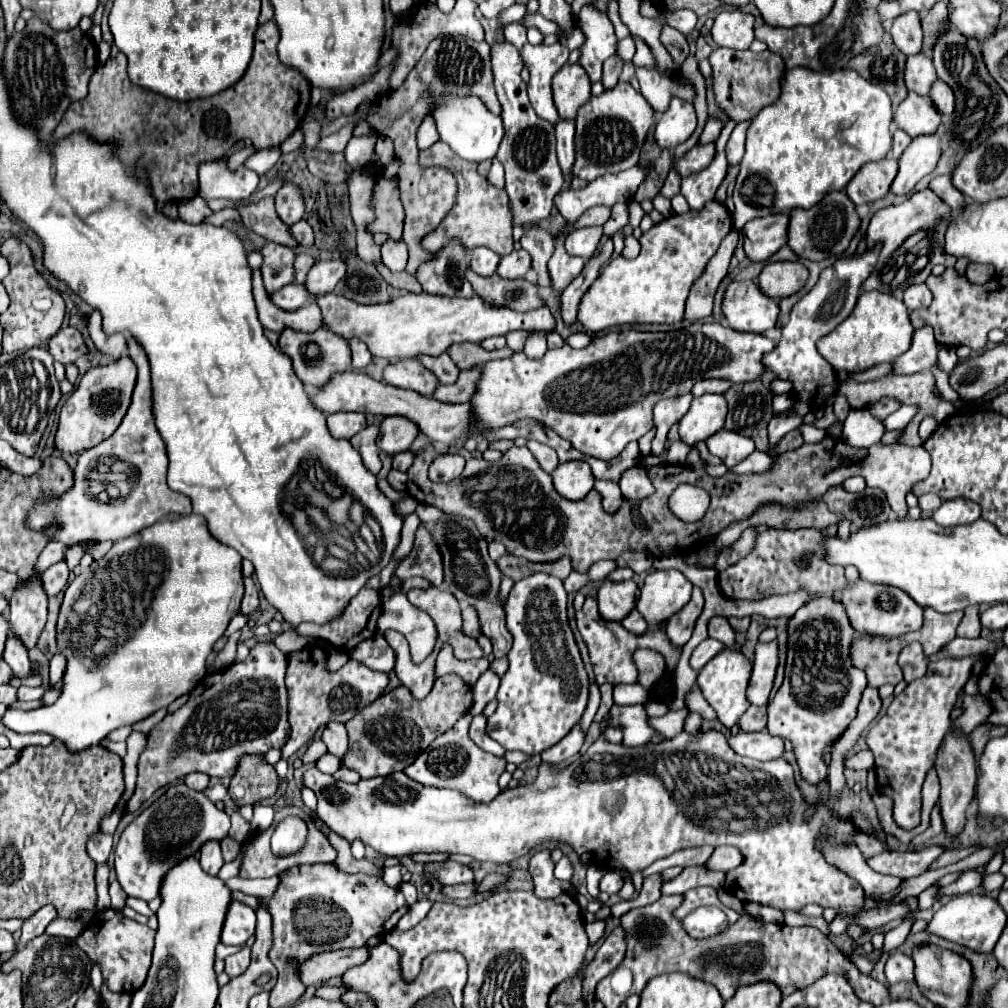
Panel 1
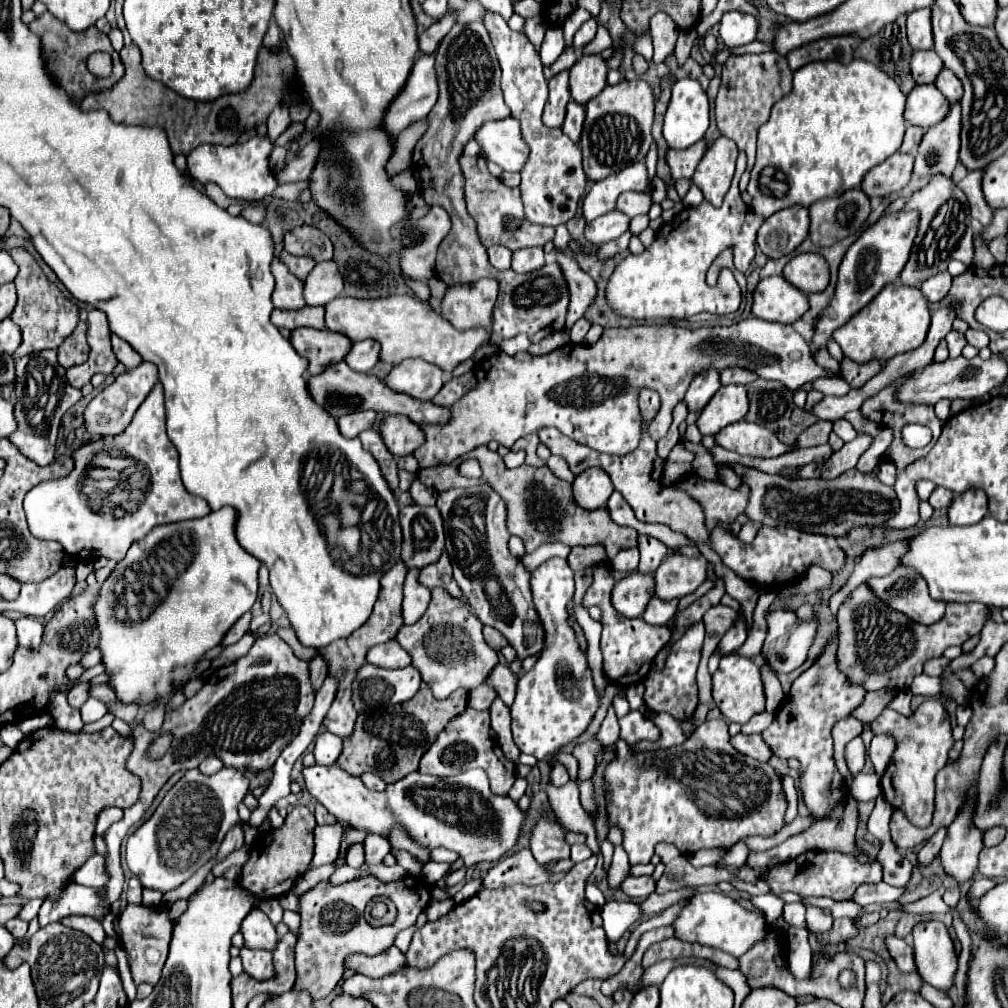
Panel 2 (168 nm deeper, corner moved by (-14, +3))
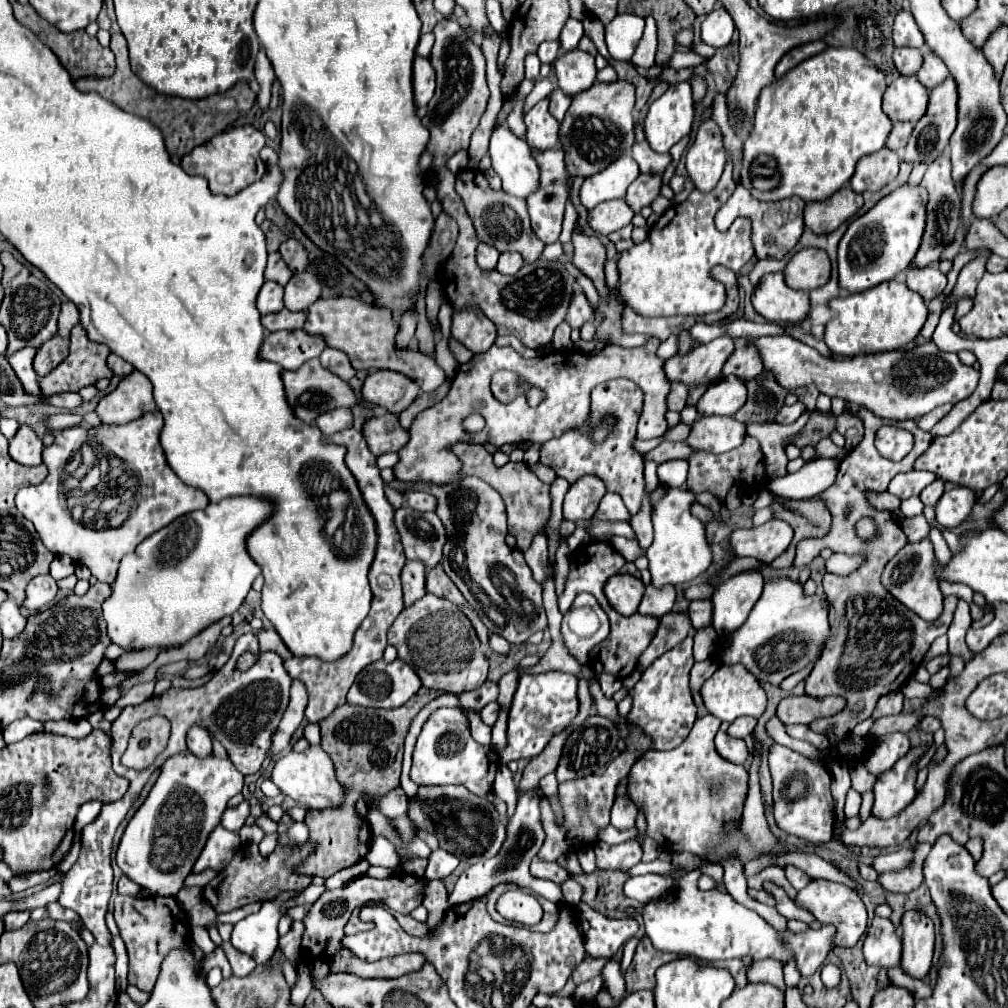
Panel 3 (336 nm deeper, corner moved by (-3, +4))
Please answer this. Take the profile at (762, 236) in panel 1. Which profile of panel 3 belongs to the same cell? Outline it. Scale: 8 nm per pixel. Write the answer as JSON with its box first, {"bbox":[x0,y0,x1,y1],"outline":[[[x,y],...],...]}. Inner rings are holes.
{"bbox":[715,185,805,259],"outline":[[[737,185],[733,195],[729,197],[729,201],[717,211],[715,225],[719,227],[719,231],[725,231],[733,219],[749,217],[753,221],[755,255],[759,259],[783,259],[785,253],[795,247],[795,243],[799,241],[799,237],[803,233],[803,207],[805,207],[805,201],[799,197],[791,197],[791,199],[783,199],[783,201],[775,201],[775,203],[761,203],[761,201],[753,199],[745,187]]]}

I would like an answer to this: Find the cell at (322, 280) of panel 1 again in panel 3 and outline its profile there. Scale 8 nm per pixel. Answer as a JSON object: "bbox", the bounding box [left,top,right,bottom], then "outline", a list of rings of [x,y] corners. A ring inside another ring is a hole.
{"bbox":[285,271,321,311],"outline":[[[303,271],[291,277],[285,285],[285,307],[289,311],[307,311],[311,303],[321,297],[321,283],[311,271]]]}

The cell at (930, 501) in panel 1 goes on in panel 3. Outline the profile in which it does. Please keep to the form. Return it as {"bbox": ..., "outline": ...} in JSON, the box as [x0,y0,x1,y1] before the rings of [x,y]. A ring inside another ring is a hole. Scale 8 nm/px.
{"bbox":[919,479,945,505],"outline":[[[937,479],[937,481],[933,481],[931,485],[927,485],[927,487],[921,491],[921,495],[919,495],[919,497],[921,497],[921,501],[923,501],[925,505],[935,505],[935,503],[941,499],[943,491],[945,491],[943,487],[945,487],[945,483],[943,483],[943,481],[939,481],[939,479]]]}

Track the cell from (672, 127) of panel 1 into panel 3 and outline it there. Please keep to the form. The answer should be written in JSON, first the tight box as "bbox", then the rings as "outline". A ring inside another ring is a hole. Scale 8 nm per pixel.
{"bbox":[645,81,695,153],"outline":[[[689,81],[673,83],[657,101],[651,103],[645,119],[645,137],[653,151],[667,153],[693,129],[695,107]]]}

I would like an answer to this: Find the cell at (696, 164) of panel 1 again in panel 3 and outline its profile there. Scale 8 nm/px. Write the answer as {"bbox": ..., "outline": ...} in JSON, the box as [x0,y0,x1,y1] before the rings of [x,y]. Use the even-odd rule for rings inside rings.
{"bbox":[633,141,671,175],"outline":[[[647,141],[635,143],[633,157],[639,163],[641,173],[649,173],[649,175],[663,175],[663,171],[671,165],[671,155],[669,153],[655,153]]]}

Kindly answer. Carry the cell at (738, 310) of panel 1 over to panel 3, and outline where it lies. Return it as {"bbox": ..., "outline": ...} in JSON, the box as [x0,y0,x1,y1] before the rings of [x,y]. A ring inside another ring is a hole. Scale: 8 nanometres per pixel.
{"bbox":[751,273,809,323],"outline":[[[781,273],[765,275],[751,297],[755,311],[775,323],[801,323],[809,311],[807,291],[795,291],[785,285]]]}

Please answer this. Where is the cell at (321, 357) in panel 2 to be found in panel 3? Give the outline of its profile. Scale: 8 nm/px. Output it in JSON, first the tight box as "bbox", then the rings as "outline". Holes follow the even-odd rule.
{"bbox":[261,329,327,371],"outline":[[[303,329],[295,331],[275,331],[265,337],[261,355],[267,361],[279,363],[287,371],[295,371],[313,357],[319,357],[327,347],[325,339],[319,335],[309,335]]]}

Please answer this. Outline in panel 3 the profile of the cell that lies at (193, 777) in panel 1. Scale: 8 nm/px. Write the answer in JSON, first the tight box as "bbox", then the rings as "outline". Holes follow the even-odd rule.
{"bbox":[187,727,211,759],"outline":[[[191,727],[191,731],[187,733],[187,747],[195,757],[205,759],[211,755],[211,737],[207,737],[201,727]]]}

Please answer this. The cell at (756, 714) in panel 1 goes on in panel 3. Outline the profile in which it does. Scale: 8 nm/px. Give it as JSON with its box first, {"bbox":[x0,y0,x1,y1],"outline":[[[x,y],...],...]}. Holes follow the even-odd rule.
{"bbox":[727,717,757,739],"outline":[[[739,717],[739,719],[735,719],[735,721],[729,725],[727,733],[729,733],[731,737],[745,739],[747,735],[753,733],[755,725],[757,725],[757,719],[755,719],[755,717]]]}

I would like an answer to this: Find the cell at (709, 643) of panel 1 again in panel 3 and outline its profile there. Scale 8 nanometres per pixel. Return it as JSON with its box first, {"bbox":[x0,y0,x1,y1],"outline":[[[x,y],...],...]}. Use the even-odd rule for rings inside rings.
{"bbox":[713,571,763,635],"outline":[[[757,571],[739,573],[723,581],[713,595],[713,629],[717,635],[731,635],[739,629],[751,607],[757,603],[763,591],[763,577]]]}

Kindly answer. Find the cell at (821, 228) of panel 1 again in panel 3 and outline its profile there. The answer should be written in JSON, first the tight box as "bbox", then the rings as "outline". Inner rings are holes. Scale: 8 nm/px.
{"bbox":[805,187,863,235],"outline":[[[843,187],[825,201],[811,201],[805,207],[805,227],[815,235],[835,231],[843,221],[853,217],[863,207],[863,197],[851,187]]]}

